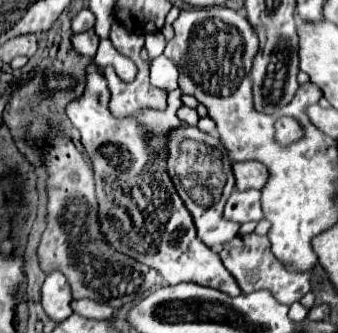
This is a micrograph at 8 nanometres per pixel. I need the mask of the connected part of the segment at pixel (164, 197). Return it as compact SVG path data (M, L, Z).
M89 64L85 92L81 98L71 100L65 112L81 132L81 144L95 170L99 222L109 244L137 262L155 268L169 284L195 282L217 288L229 296L239 296L241 288L235 278L225 270L219 256L197 238L195 224L167 176L165 144L167 132L181 124L175 114L183 104L181 90L169 92L167 110L143 110L121 120L111 116L107 104L107 82L103 74Z

